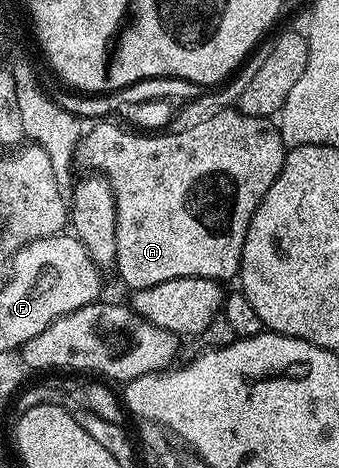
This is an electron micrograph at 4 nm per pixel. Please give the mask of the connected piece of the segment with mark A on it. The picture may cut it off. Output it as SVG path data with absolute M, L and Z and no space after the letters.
M236 107L213 112L211 115L205 116L204 121L198 123L196 127L190 127L180 132L166 133L167 131L164 131L159 135L145 135L140 131L121 128L119 129L112 121L98 122L93 129L91 126L83 134L75 154L75 160L79 167L81 165L84 171L95 171L97 174L103 175L112 185L116 204L116 234L118 235L115 272L120 273L121 279L129 285L129 290L132 291L154 287L158 283L166 283L166 279L182 279L183 277L214 279L221 283L228 283L231 277L233 280L240 271L240 256L246 239L246 231L250 227L250 219L254 215L262 195L266 195L266 191L270 191L270 183L274 183L274 179L278 179L278 175L282 171L286 146L284 140L280 138L279 128L269 118L246 115Z

